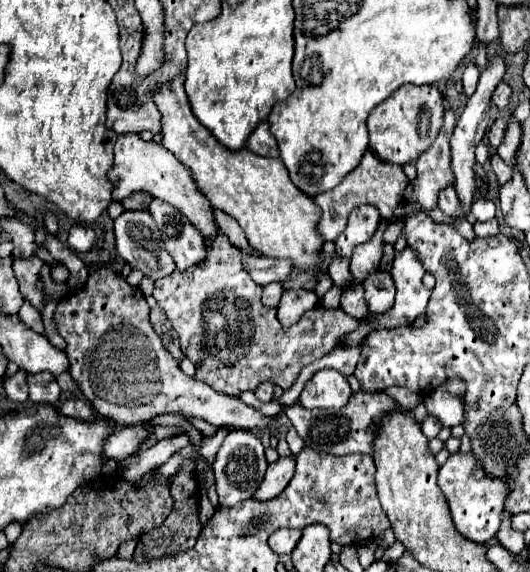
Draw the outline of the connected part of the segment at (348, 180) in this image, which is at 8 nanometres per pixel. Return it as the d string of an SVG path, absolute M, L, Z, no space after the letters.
M367 150L359 162L359 166L355 170L351 170L341 184L337 184L337 188L333 190L327 190L327 192L321 192L315 196L315 202L321 206L323 210L323 216L321 216L321 222L319 222L319 232L325 240L337 240L339 234L345 230L347 226L347 216L351 214L353 208L357 206L363 206L363 204L371 204L375 206L379 212L381 212L381 218L385 218L387 222L391 222L393 218L393 210L401 204L403 200L403 192L407 188L409 180L407 176L403 174L403 168L397 166L397 164L389 164L389 162L383 162L375 156L375 152Z

